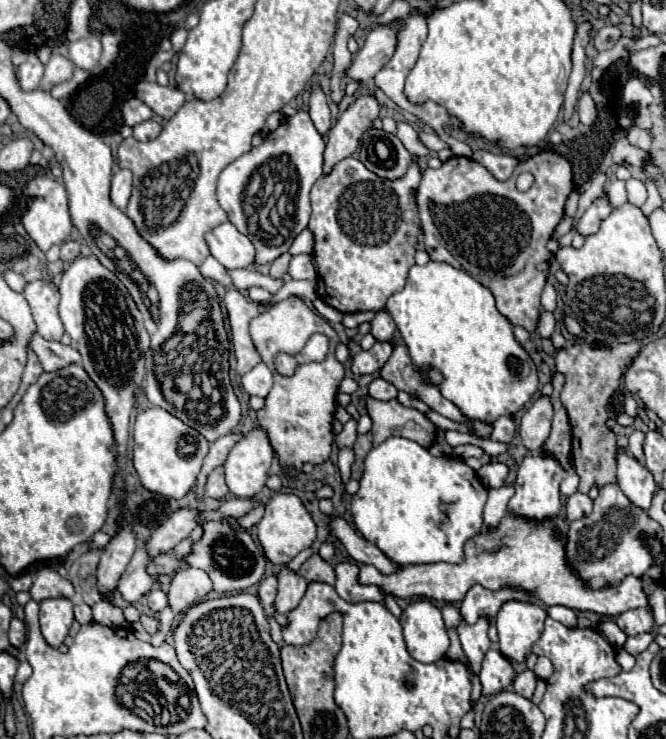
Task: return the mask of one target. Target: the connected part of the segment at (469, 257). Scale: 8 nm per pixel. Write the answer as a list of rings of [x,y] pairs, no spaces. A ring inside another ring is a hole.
[[[544,150],[526,158],[506,182],[498,182],[476,160],[454,156],[438,170],[426,168],[416,190],[424,248],[430,254],[430,260],[449,263],[488,286],[488,278],[516,274],[516,270],[522,270],[528,264],[528,258],[536,258],[536,264],[548,258],[546,242],[564,218],[564,204],[570,192],[572,166],[556,152]],[[520,172],[532,172],[536,178],[528,192],[518,192],[514,186],[514,178]],[[536,232],[544,234],[544,246],[532,246],[532,234]]]

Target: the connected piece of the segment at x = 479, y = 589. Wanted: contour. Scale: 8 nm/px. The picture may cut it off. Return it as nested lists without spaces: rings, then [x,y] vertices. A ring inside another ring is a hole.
[[[472,586],[472,590],[468,590],[462,606],[460,606],[460,614],[468,624],[474,624],[480,616],[490,616],[494,618],[496,612],[500,610],[500,606],[508,600],[528,600],[526,594],[516,594],[516,590],[488,590],[484,586]]]

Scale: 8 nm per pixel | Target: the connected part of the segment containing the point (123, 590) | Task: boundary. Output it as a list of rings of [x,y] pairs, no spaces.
[[[140,544],[126,568],[126,572],[120,578],[118,592],[128,602],[138,602],[142,596],[146,596],[152,590],[154,576],[148,574],[148,564],[152,564],[152,556],[146,550],[146,544]]]

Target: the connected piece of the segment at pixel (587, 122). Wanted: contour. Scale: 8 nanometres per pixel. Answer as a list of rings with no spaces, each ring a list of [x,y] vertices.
[[[588,92],[582,94],[578,100],[578,114],[580,114],[580,122],[585,126],[591,126],[597,120],[597,107]]]

